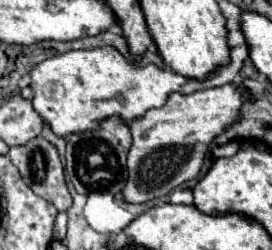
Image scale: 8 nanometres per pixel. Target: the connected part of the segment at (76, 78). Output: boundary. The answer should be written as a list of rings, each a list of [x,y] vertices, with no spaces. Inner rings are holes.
[[[247,45],[231,49],[231,63],[219,67],[209,79],[193,81],[185,79],[173,71],[159,69],[149,63],[139,67],[127,61],[115,47],[99,47],[87,51],[69,51],[57,57],[51,57],[39,63],[31,71],[31,89],[33,89],[33,109],[39,113],[43,123],[51,127],[57,137],[69,137],[73,133],[97,131],[99,121],[117,115],[125,125],[145,115],[151,107],[163,107],[171,93],[195,93],[203,87],[219,87],[231,83],[239,73],[243,59],[247,57]]]

